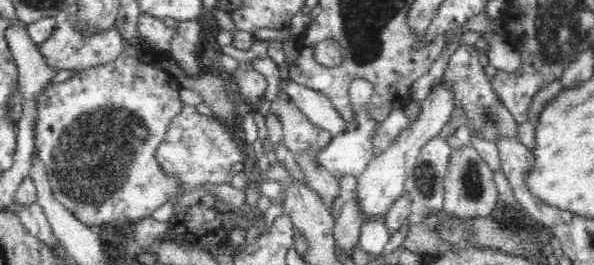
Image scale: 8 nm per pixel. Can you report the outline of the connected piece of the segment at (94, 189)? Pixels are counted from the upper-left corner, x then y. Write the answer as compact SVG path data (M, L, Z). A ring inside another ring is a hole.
M123 54L115 61L112 61L112 63L78 71L70 75L69 79L64 82L50 84L44 89L44 93L38 95L37 114L35 115L36 129L34 129L34 152L45 165L54 197L65 206L68 211L71 211L76 216L76 219L94 228L97 226L107 227L114 225L119 227L127 224L135 224L138 220L151 216L158 207L162 207L162 205L170 201L176 193L182 191L182 186L180 186L178 178L176 178L176 176L168 176L168 174L164 172L164 168L160 167L160 162L156 160L156 149L158 149L158 146L164 141L173 117L176 117L183 107L179 98L181 88L176 77L166 72L163 68L155 68L146 65L137 57L128 57Z

